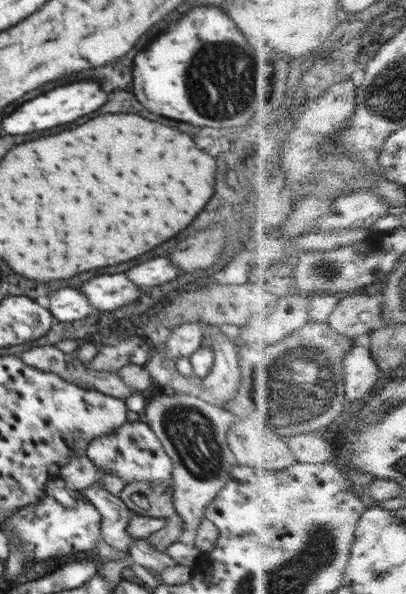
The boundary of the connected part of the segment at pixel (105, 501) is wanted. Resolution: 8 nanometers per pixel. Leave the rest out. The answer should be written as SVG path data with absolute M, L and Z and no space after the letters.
M100 482L79 493L102 515L100 533L103 541L120 552L127 551L134 540L126 533L130 514L121 498L116 498L104 490Z

